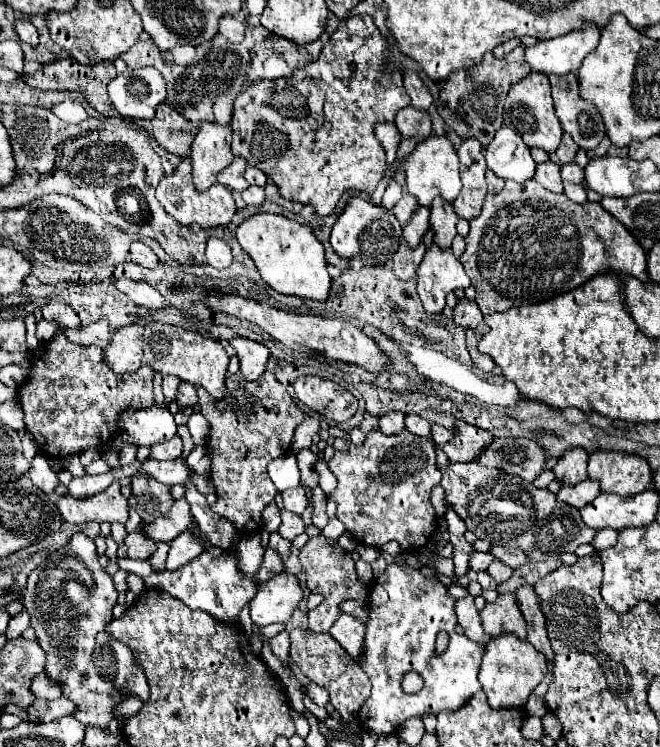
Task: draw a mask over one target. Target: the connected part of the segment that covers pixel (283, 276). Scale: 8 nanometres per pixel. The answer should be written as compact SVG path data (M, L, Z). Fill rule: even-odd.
M256 213L244 219L236 229L236 239L242 249L252 257L262 279L284 295L326 301L330 293L330 275L326 271L324 247L316 239L312 227L300 225L274 213Z

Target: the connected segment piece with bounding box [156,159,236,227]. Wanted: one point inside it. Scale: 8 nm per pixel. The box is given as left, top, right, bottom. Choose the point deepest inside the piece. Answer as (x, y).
(215, 206)

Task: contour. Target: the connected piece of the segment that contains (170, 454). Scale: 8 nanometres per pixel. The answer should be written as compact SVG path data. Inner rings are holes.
M178 433L170 441L162 441L154 445L150 451L150 459L158 459L158 461L172 461L180 455L182 455L182 439Z

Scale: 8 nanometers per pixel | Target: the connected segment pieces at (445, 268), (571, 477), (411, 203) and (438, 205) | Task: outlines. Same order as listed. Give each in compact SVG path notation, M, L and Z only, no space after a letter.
M434 243L418 267L416 281L426 313L442 313L446 307L446 295L470 285L470 277L464 273L462 261L452 253L452 249L438 249Z
M574 447L560 457L558 465L552 471L566 485L574 485L586 479L586 461L588 461L588 451L582 447Z
M404 193L404 195L402 195L402 199L394 205L392 213L398 217L400 225L404 227L404 225L412 219L412 215L414 215L414 211L416 211L418 207L420 207L420 205L418 205L416 197L410 197L410 193Z
M436 197L430 209L430 225L434 229L434 241L440 247L452 245L452 239L456 237L456 223L458 217L454 217L452 203L442 201L442 197Z

